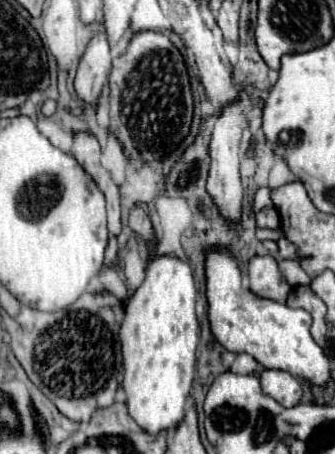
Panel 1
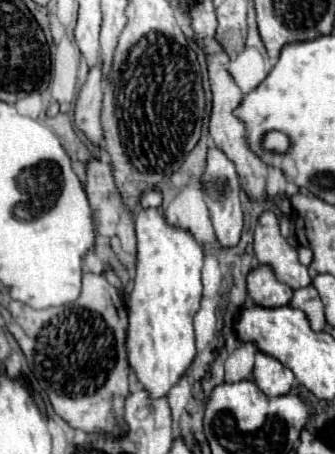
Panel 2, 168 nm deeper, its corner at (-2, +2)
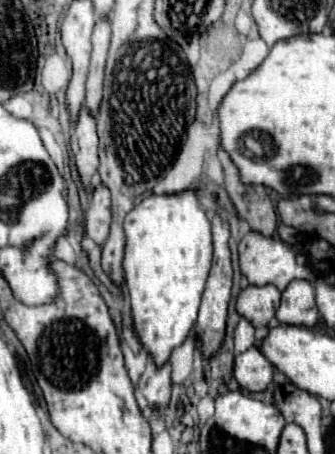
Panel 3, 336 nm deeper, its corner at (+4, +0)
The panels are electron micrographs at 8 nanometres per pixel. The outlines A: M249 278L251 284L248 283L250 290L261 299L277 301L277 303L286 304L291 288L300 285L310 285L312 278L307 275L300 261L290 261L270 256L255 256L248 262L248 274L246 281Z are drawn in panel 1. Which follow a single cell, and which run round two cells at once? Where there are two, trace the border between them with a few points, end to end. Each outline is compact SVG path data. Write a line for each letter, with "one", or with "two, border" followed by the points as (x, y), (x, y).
A: two, border (277, 258), (280, 274), (292, 287)

